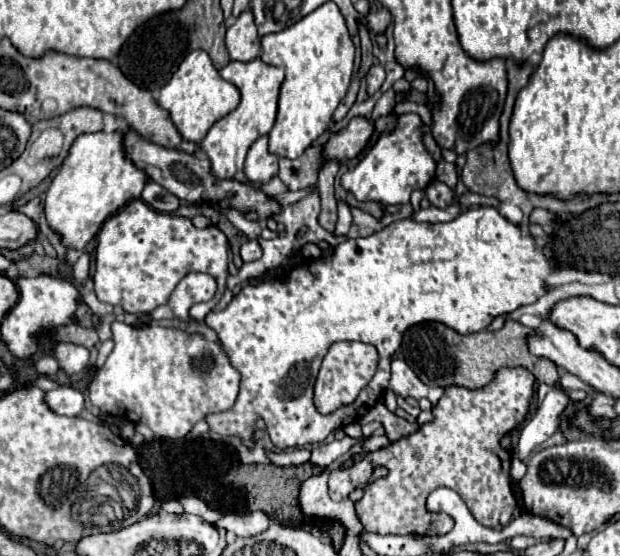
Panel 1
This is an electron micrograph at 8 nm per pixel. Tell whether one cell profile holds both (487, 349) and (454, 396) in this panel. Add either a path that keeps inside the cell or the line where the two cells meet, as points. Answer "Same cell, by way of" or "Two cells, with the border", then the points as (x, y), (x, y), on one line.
Two cells, with the border (444, 389), (447, 386), (460, 386), (467, 390), (480, 390), (495, 380), (496, 373), (499, 370), (516, 367), (529, 370), (535, 377), (537, 385)

